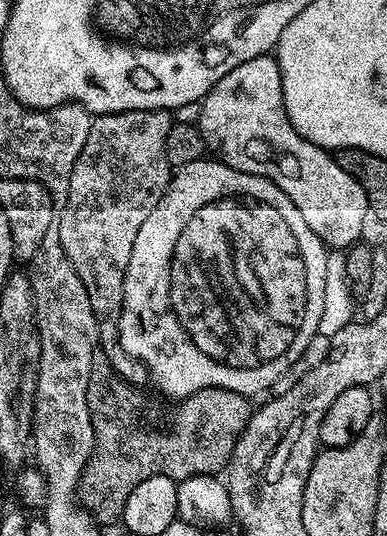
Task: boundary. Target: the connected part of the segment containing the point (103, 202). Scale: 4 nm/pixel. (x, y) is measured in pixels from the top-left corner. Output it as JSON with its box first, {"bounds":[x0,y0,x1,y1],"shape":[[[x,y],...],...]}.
{"bounds":[58,108,174,330],"shape":[[[162,108],[97,115],[90,134],[86,134],[86,146],[82,146],[78,162],[74,162],[70,190],[58,208],[58,246],[74,266],[74,274],[82,278],[90,310],[94,310],[96,324],[102,330],[119,329],[126,266],[130,266],[134,238],[138,238],[142,222],[150,218],[150,210],[158,206],[172,179],[174,167],[166,154],[172,116],[171,111]]]}

